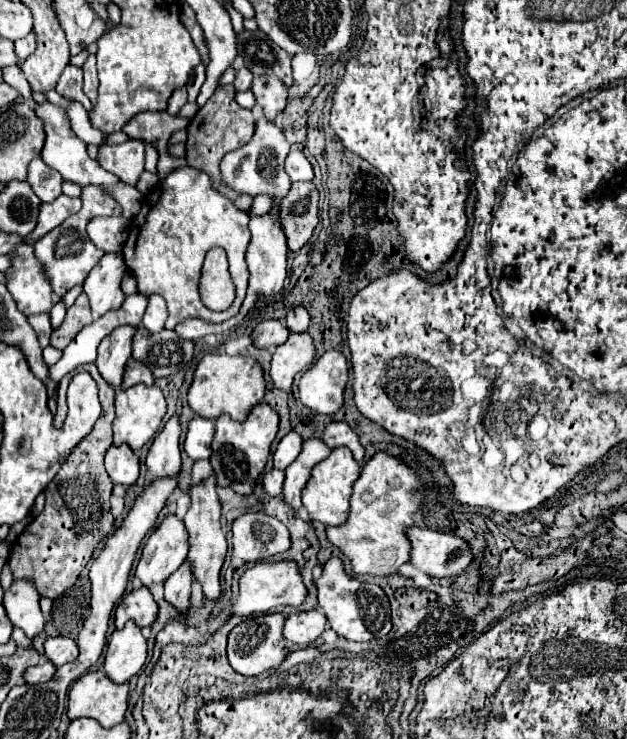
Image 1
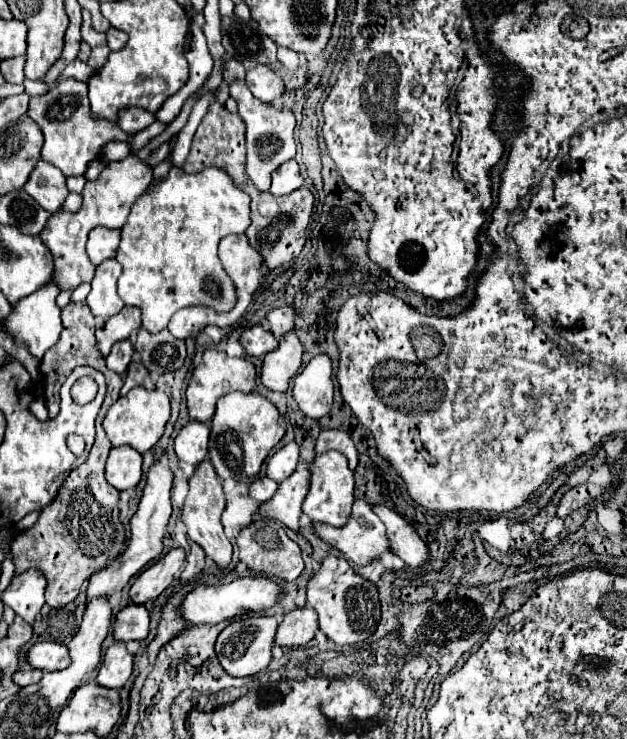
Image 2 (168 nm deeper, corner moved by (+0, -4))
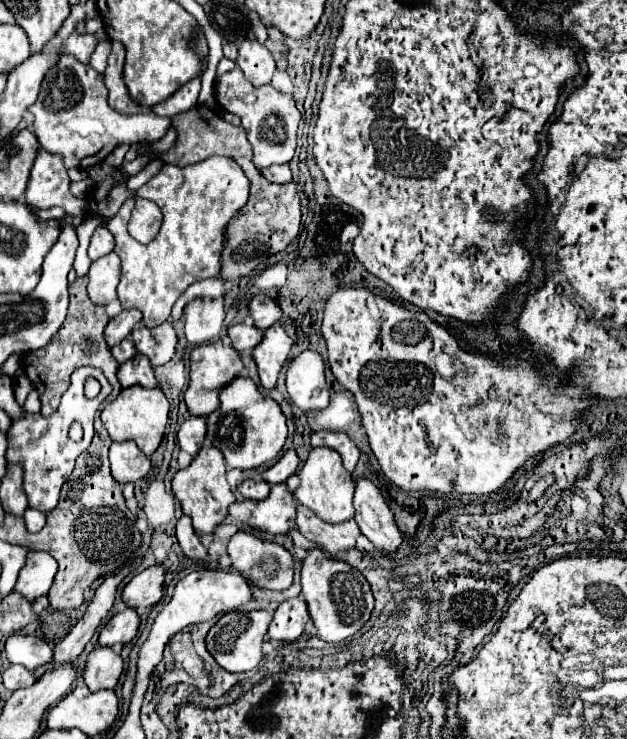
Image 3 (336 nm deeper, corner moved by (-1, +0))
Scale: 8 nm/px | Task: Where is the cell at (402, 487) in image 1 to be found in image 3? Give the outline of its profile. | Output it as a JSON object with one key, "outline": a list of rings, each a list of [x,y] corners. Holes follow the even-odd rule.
{"outline":[[[297,504],[297,530],[311,542],[319,544],[325,552],[337,554],[341,550],[349,550],[355,546],[355,538],[361,534],[355,520],[347,520],[343,524],[325,524],[303,504]]]}

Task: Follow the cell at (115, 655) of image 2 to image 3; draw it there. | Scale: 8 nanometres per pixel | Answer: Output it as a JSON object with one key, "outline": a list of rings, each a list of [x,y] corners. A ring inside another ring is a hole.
{"outline":[[[95,646],[83,668],[83,682],[91,692],[113,690],[123,672],[123,660],[111,648]]]}

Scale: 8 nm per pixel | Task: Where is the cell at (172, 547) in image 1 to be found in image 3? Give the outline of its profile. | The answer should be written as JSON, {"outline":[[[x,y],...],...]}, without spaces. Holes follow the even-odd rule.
{"outline":[[[151,566],[141,574],[133,576],[121,592],[121,600],[129,608],[149,608],[155,606],[163,596],[165,570],[161,566]]]}

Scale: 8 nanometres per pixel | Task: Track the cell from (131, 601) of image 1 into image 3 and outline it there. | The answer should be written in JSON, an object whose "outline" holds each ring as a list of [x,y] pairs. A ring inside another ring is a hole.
{"outline":[[[125,608],[117,612],[99,632],[99,646],[115,646],[115,644],[127,644],[135,638],[139,628],[139,616],[137,610]]]}

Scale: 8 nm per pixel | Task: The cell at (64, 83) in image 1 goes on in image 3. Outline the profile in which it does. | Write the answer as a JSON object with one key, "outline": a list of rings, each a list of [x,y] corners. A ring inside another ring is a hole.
{"outline":[[[73,30],[69,34],[65,50],[69,54],[73,54],[77,60],[81,60],[83,64],[87,64],[91,54],[93,54],[93,50],[95,50],[95,46],[97,46],[97,36],[93,36],[93,34],[79,34],[77,30]]]}

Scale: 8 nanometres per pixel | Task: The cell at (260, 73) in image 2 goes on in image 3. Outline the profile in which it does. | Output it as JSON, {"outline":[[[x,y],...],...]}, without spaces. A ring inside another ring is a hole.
{"outline":[[[241,42],[237,66],[243,70],[245,78],[253,86],[263,86],[271,82],[275,72],[275,60],[271,52],[259,42]]]}

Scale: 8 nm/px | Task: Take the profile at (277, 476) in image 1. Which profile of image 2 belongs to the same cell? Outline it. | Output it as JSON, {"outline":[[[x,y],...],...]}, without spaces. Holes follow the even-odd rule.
{"outline":[[[264,476],[264,478],[256,478],[252,484],[250,484],[250,496],[258,502],[266,502],[270,500],[278,490],[278,482],[274,482],[272,478]]]}

